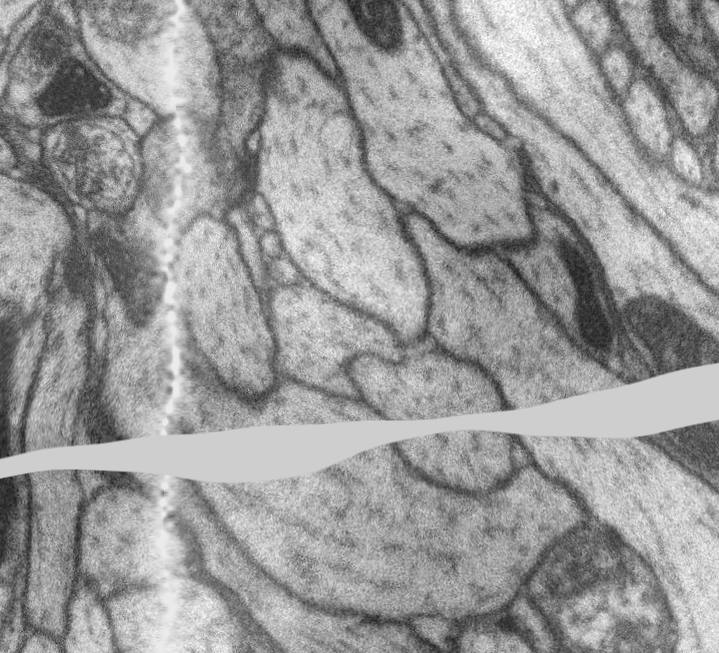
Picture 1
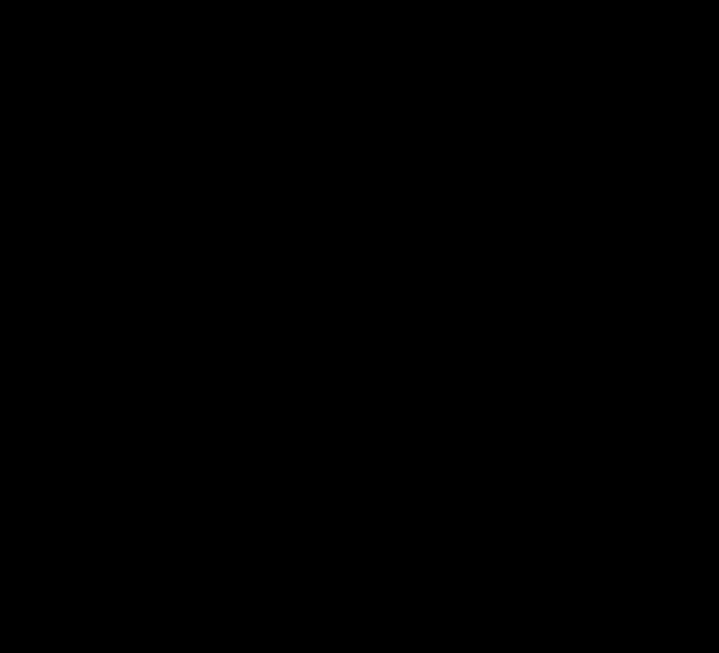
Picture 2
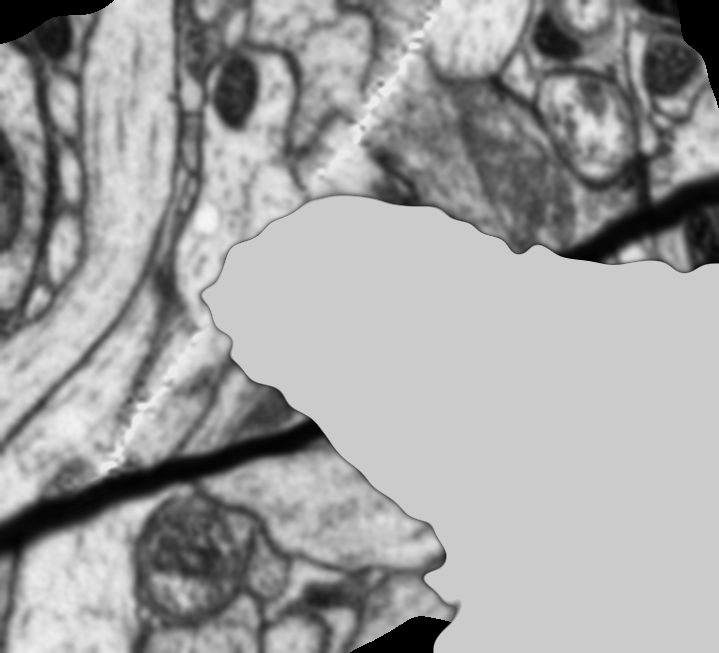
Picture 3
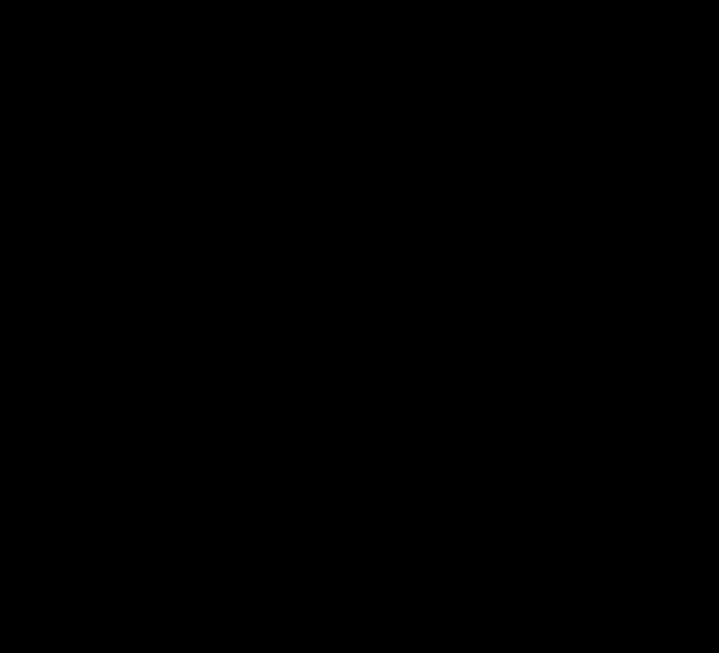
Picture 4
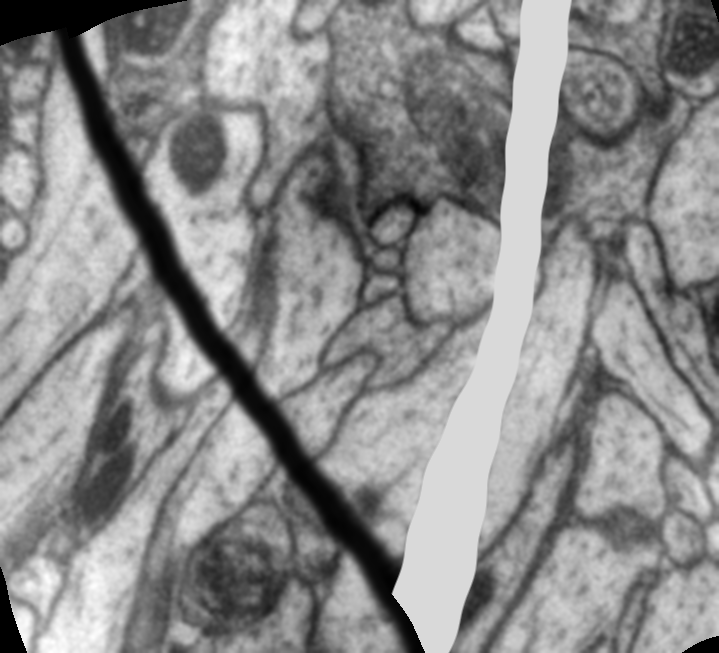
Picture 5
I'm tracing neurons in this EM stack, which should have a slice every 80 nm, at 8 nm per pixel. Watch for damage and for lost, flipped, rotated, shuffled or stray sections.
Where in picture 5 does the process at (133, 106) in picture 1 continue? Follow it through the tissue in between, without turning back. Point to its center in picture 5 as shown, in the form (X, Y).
(476, 31)

